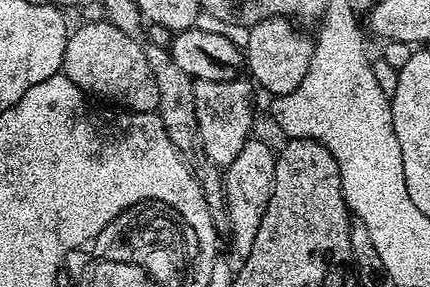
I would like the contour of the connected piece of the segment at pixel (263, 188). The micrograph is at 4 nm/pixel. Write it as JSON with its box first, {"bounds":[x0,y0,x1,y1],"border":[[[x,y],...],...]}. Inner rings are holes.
{"bounds":[224,137,276,257],"border":[[[256,137],[249,138],[248,144],[234,157],[234,161],[226,168],[224,191],[228,195],[228,212],[230,213],[230,242],[240,257],[250,253],[254,245],[254,237],[258,237],[258,225],[262,225],[262,217],[268,208],[268,202],[274,189],[274,169],[276,168],[275,150],[271,151]]]}

